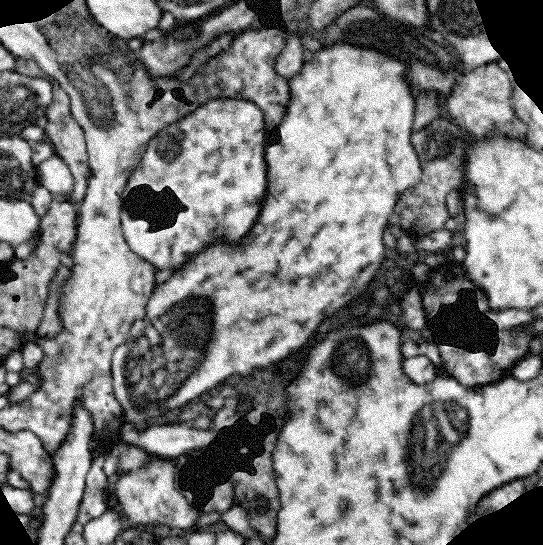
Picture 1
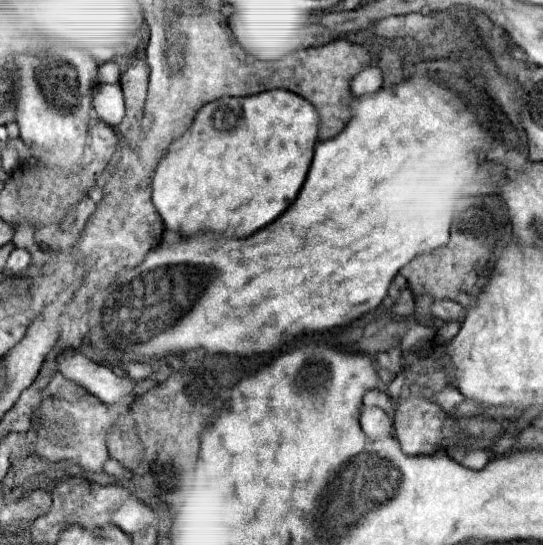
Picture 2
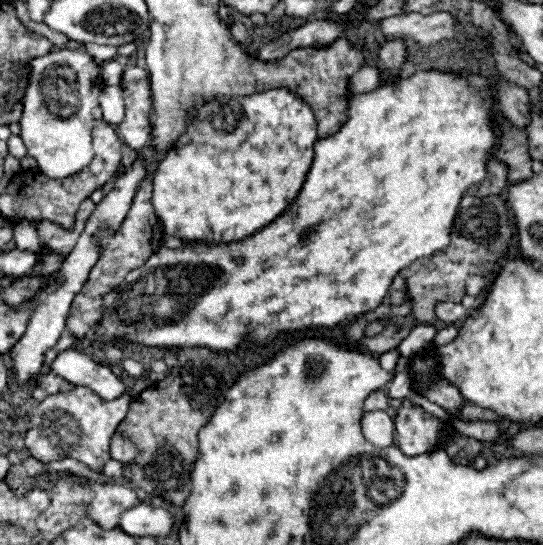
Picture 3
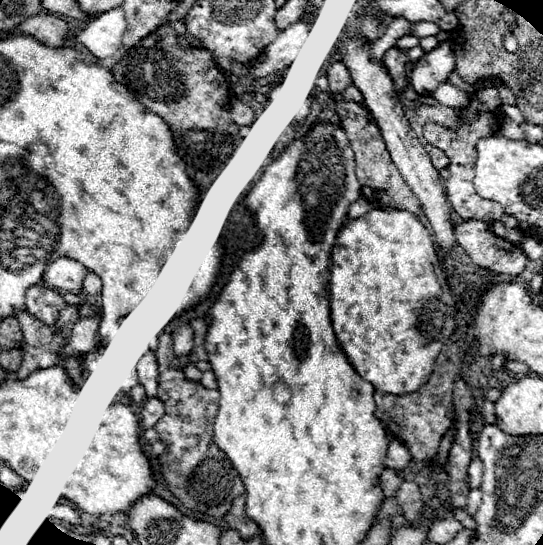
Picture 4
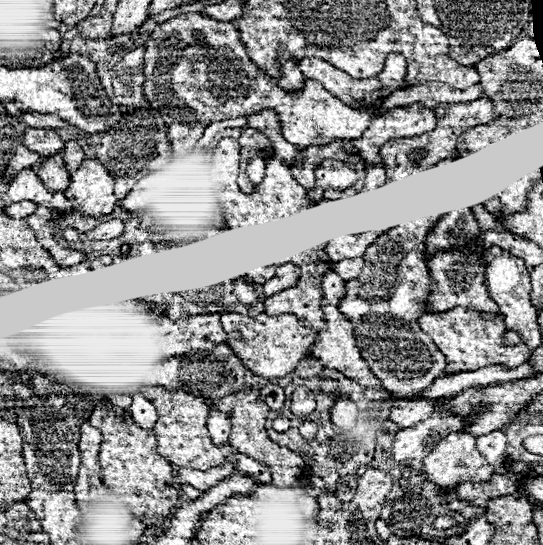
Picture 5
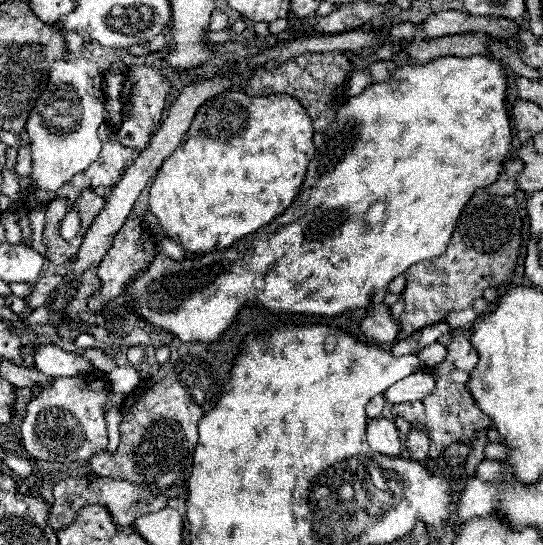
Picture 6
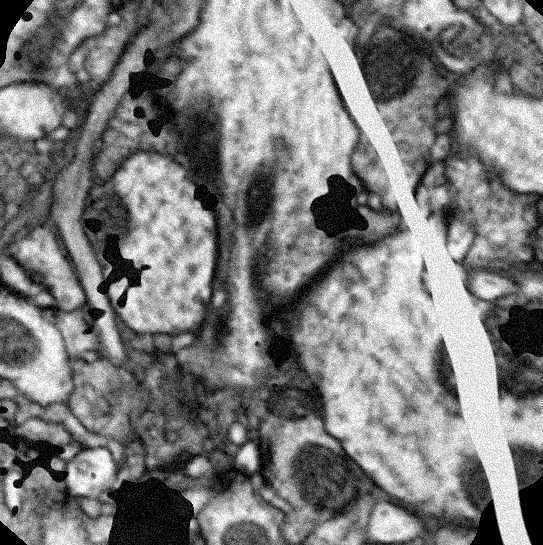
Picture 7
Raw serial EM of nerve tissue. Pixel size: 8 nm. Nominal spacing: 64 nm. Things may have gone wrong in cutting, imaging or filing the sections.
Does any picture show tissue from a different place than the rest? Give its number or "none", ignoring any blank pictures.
5

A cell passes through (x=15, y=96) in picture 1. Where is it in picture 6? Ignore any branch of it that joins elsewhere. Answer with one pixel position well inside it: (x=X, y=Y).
(x=131, y=12)

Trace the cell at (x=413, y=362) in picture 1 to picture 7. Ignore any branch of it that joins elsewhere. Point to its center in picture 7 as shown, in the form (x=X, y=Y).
(x=488, y=285)

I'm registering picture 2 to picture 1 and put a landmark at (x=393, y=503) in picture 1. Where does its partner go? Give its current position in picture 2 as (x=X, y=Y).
(x=297, y=532)

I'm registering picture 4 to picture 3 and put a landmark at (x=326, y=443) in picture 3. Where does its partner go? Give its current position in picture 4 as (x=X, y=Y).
(x=84, y=222)

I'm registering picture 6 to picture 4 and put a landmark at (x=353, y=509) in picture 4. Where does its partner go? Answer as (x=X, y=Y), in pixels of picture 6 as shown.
(x=431, y=88)

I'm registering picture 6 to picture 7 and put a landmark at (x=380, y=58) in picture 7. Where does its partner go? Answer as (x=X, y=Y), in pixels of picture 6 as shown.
(x=495, y=214)

